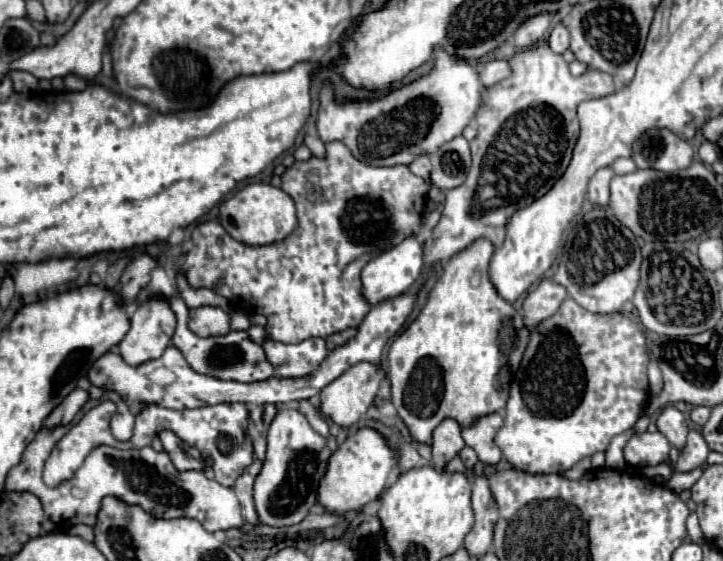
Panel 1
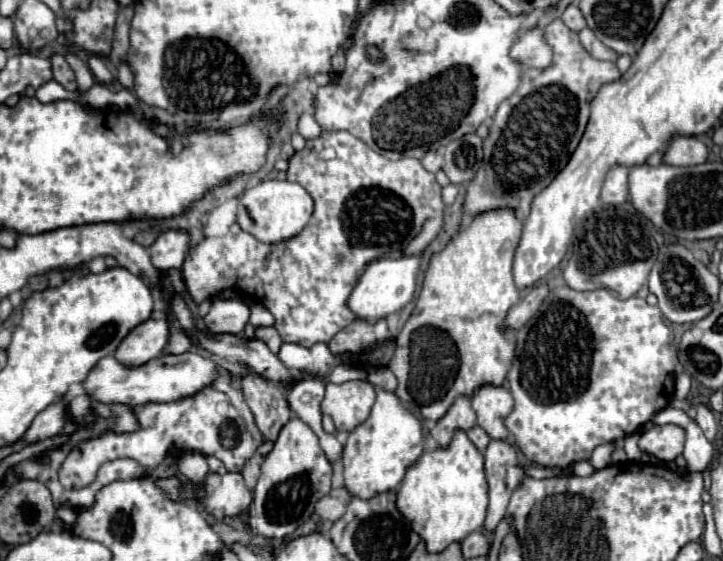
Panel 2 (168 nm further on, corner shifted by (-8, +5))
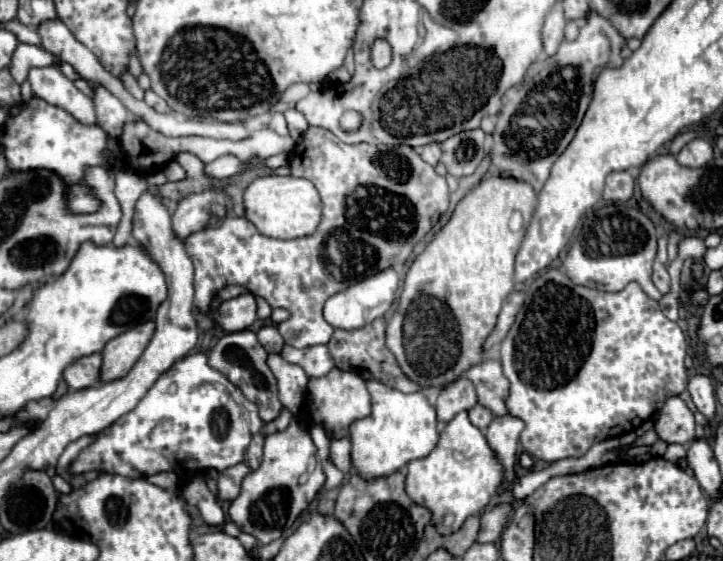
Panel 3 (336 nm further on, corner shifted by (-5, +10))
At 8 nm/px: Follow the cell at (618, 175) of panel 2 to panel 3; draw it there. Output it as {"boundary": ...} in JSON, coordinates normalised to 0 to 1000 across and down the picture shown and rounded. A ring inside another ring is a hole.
{"boundary":[[[869,303],[846,307],[835,328],[835,357],[841,360],[866,360],[877,342],[877,317]]]}

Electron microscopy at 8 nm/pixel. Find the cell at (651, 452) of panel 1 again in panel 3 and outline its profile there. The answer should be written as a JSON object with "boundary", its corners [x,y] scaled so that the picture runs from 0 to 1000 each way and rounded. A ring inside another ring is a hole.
{"boundary":[[[938,706],[921,713],[913,727],[905,766],[921,791],[952,791],[960,784],[960,738]]]}

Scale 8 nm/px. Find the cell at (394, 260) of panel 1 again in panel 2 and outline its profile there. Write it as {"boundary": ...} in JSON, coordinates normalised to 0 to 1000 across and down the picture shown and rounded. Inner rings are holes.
{"boundary":[[[555,455],[552,462],[521,462],[510,469],[494,512],[483,526],[480,547],[491,558],[494,569],[510,576],[521,576],[524,569],[533,569],[535,561],[557,551],[571,533],[580,472],[582,472],[582,458],[577,455]]]}

